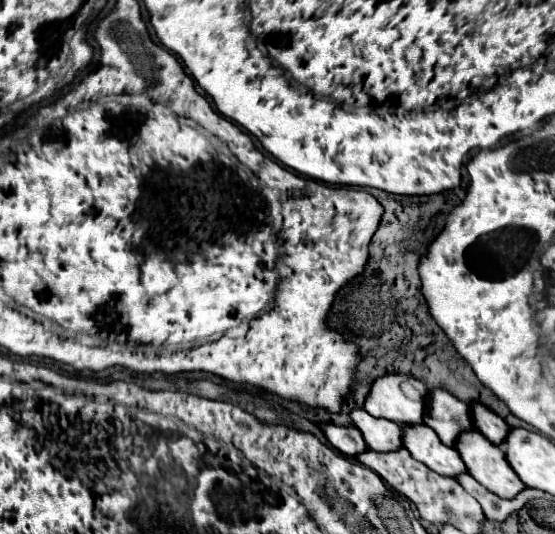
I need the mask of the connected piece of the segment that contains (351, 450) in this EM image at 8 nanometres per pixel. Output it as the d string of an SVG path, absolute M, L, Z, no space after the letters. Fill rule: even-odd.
M322 423L320 429L324 431L330 445L348 457L354 457L362 453L362 449L366 449L366 443L362 441L362 435L356 427L338 427L334 423Z

